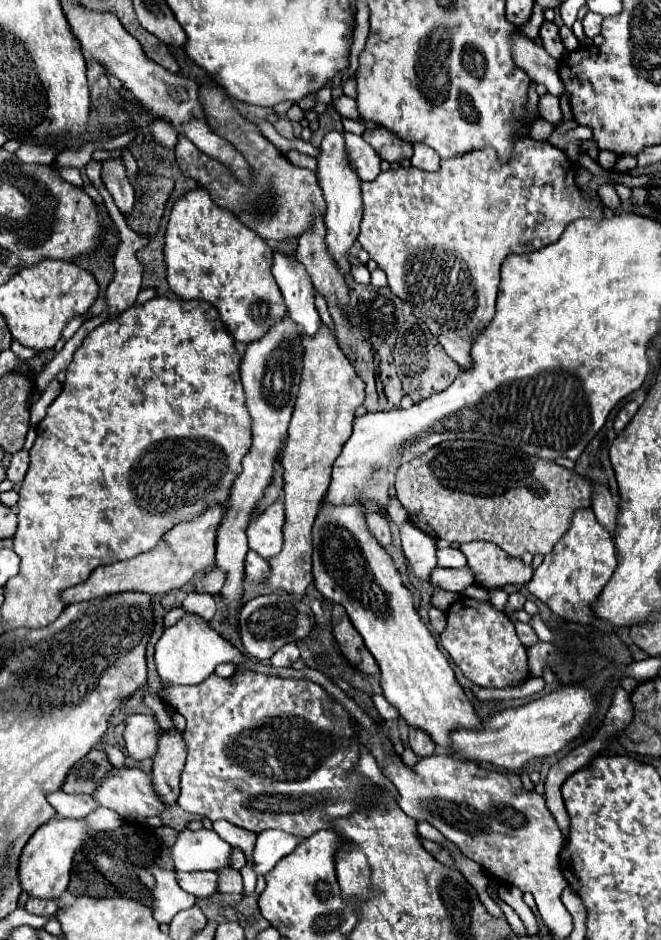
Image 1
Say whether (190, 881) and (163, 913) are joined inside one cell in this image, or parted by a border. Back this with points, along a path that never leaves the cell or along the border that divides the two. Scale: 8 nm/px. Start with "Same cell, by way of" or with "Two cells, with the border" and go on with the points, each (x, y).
Two cells, with the border (175, 871), (176, 880), (178, 881), (180, 888), (182, 888), (182, 890), (185, 890), (186, 892), (189, 892), (190, 894), (193, 894), (198, 900)

